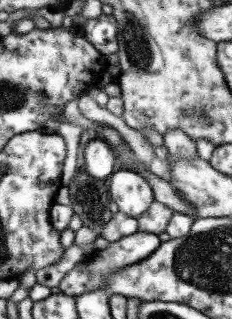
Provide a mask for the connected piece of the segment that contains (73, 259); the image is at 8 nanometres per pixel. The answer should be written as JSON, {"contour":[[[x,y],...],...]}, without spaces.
{"contour":[[[70,244],[68,250],[66,250],[66,256],[62,258],[62,262],[54,264],[54,266],[48,266],[48,268],[42,268],[38,272],[34,272],[36,276],[36,284],[44,284],[48,288],[52,286],[60,286],[62,280],[66,278],[66,274],[86,256],[86,254],[92,254],[94,250],[94,244],[88,244],[88,246],[78,246],[78,244]]]}

